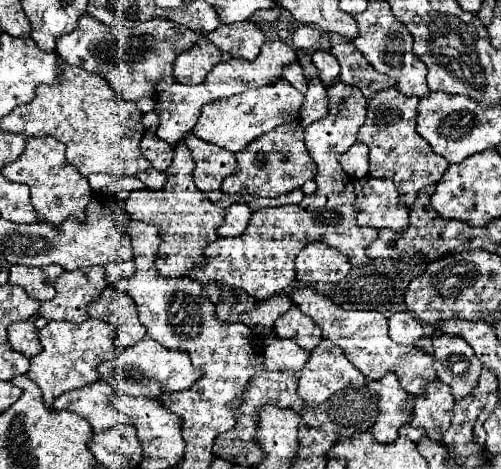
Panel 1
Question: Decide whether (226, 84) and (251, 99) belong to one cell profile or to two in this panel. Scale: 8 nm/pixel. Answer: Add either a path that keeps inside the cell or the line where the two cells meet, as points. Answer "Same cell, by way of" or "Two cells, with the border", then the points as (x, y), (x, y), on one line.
Two cells, with the border (194, 128), (200, 119), (202, 108), (206, 104), (229, 98), (234, 94), (239, 94), (252, 88), (267, 86), (269, 83), (283, 79)

